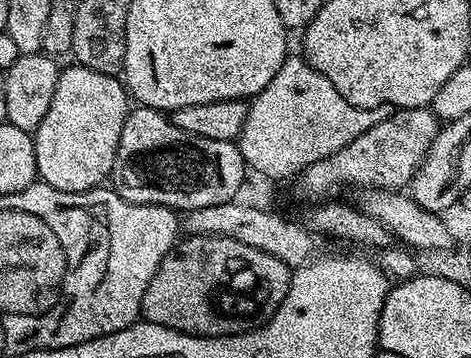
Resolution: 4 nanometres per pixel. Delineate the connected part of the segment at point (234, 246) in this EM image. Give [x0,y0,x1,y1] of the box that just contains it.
[142,236,293,337]

